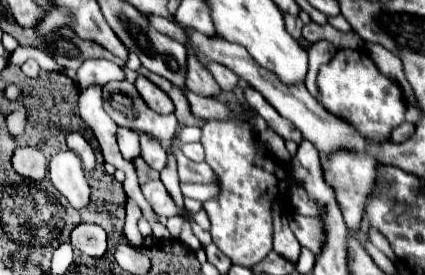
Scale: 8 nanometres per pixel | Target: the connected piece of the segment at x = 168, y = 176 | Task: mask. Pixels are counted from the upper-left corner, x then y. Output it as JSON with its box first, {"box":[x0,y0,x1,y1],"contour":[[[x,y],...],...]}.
{"box":[161,160,183,206],"contour":[[[169,160],[167,168],[161,172],[161,182],[165,184],[171,200],[177,204],[177,206],[183,206],[183,194],[179,190],[179,176],[177,176],[177,164],[173,160]]]}

